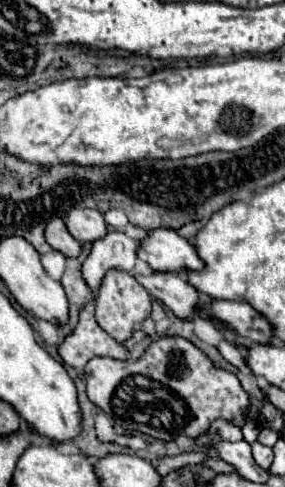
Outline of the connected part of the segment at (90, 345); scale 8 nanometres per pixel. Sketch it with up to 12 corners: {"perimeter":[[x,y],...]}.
{"perimeter":[[94,305],[80,311],[78,327],[60,345],[66,365],[92,357],[126,359],[126,347],[96,327]]}

